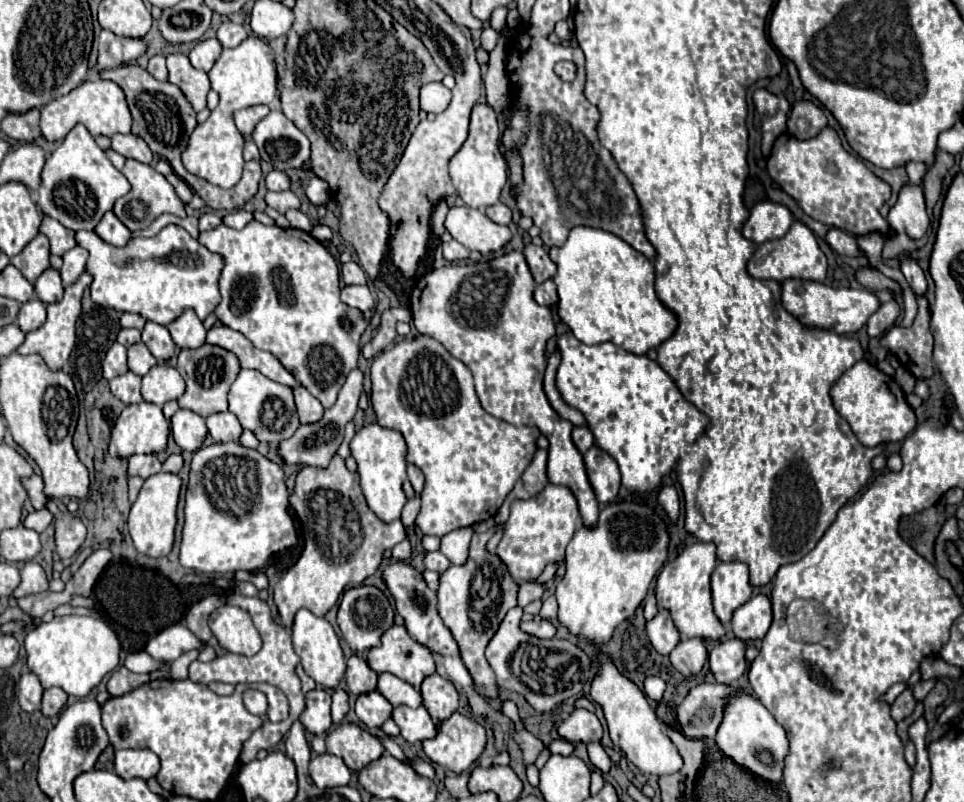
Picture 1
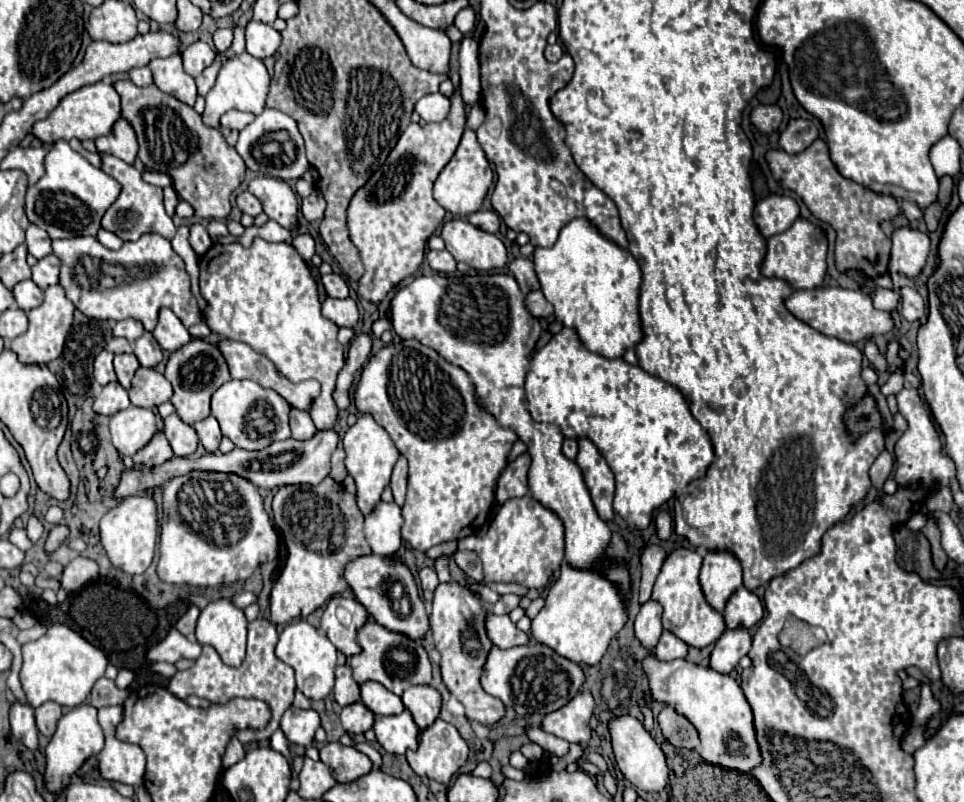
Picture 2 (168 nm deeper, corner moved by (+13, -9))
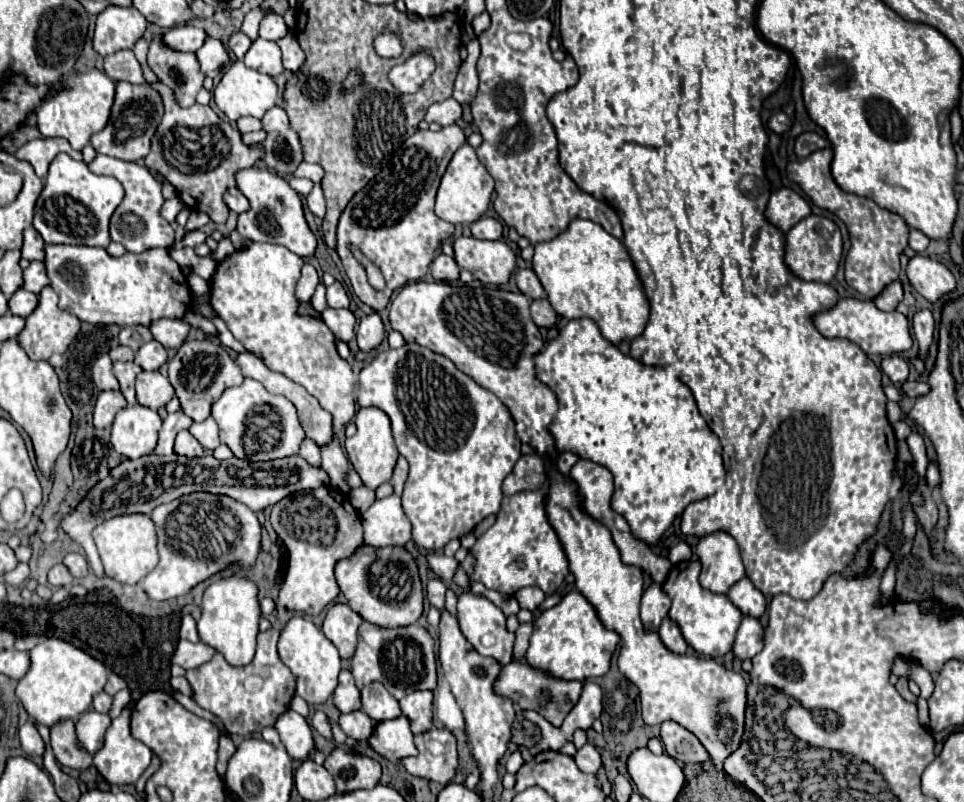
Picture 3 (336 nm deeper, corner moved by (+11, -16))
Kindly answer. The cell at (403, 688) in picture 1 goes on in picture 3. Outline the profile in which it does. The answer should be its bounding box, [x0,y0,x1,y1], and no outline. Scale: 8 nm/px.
[362,682,402,722]

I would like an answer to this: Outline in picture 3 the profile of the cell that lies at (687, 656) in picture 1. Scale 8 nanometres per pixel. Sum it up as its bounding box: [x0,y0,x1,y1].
[658,618,688,654]

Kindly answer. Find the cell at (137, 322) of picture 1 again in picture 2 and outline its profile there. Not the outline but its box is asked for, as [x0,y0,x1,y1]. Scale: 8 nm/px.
[112,319,146,343]

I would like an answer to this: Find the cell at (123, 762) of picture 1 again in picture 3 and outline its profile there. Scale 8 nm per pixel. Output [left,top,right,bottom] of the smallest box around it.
[94,716,152,784]

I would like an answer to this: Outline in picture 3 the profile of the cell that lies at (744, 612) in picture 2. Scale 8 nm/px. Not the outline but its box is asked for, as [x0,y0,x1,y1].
[728,578,766,618]

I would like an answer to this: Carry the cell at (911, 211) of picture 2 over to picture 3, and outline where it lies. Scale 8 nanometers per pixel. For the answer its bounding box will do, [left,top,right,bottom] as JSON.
[910,228,930,252]

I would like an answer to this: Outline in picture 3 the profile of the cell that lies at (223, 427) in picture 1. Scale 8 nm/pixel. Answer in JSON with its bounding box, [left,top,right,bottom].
[190,418,220,452]

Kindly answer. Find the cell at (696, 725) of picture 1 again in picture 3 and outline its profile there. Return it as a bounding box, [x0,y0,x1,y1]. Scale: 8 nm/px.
[660,722,708,764]

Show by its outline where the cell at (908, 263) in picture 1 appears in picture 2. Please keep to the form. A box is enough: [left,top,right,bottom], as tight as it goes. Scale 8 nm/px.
[898,287,926,323]

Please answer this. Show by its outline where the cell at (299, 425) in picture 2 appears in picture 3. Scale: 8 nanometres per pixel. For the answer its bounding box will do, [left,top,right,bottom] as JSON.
[300,438,320,466]

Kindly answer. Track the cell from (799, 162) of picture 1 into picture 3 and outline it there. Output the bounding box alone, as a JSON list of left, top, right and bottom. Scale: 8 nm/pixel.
[786,148,908,298]

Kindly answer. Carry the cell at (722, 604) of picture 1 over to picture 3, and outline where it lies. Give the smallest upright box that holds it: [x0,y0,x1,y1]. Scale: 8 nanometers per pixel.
[696,532,746,594]

